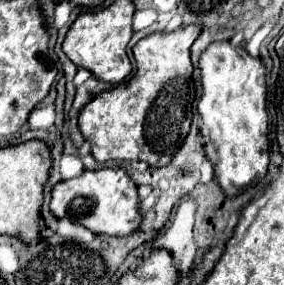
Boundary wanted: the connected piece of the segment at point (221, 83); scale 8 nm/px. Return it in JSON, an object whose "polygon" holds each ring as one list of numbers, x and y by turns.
{"polygon":[[230,41,212,43,200,57,202,67,202,99,198,113,202,117,204,151,214,167,214,177,226,197,236,197,246,185,262,179,268,173,268,113,266,113,266,67,260,59,252,57,244,45,234,47]]}

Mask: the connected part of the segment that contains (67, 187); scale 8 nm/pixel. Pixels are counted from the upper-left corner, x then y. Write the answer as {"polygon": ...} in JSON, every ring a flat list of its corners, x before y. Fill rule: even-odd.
{"polygon":[[122,167,84,171,80,177,56,183,52,187,50,209,58,219,66,217,72,223,88,227,96,235,102,233,102,235,124,237,136,231,142,223,138,207,138,187]]}

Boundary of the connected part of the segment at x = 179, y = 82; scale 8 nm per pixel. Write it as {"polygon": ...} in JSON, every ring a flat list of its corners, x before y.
{"polygon":[[184,25,176,31,156,31,144,39,140,39,132,51,136,57,136,73,128,79,118,83,114,89,102,91,96,95,82,111,80,111,80,131,84,133,86,141,92,145,92,155,96,161,146,161,150,167,164,167,172,161,176,151,182,147,190,123,192,123,192,91,190,91,190,77,194,73,190,61,190,47,202,33,202,25]]}

